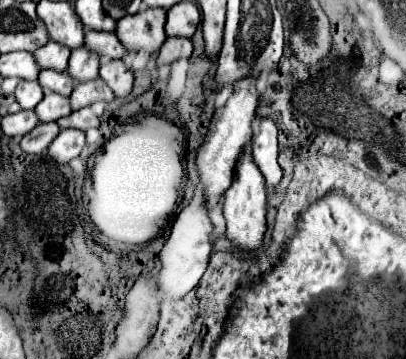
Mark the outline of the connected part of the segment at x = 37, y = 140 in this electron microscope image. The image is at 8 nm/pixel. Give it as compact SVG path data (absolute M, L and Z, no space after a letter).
M55 122L49 124L37 124L29 134L21 140L21 150L27 154L41 154L47 150L47 146L53 142L53 138L59 134L59 126Z

